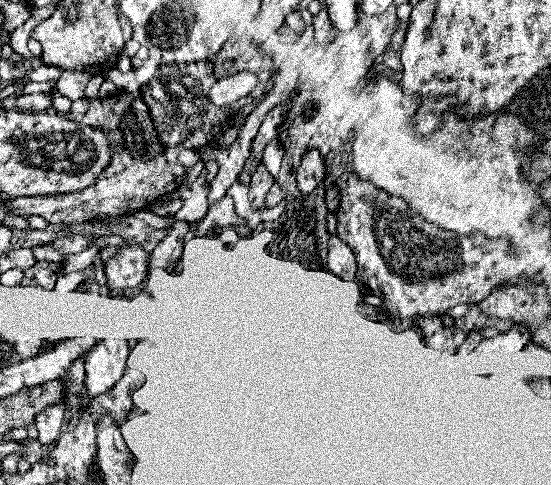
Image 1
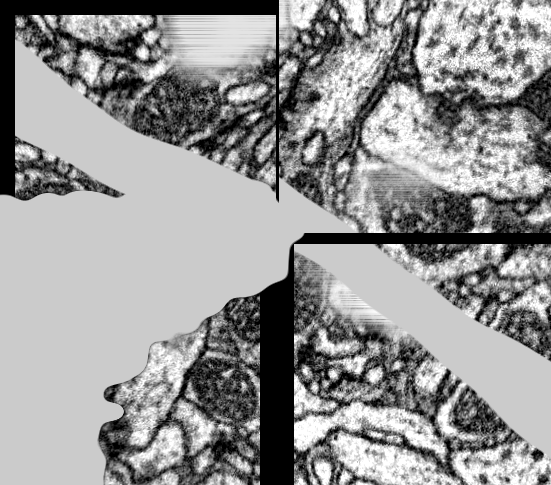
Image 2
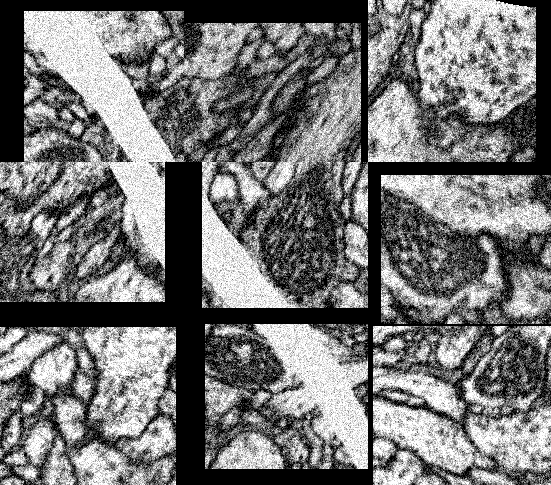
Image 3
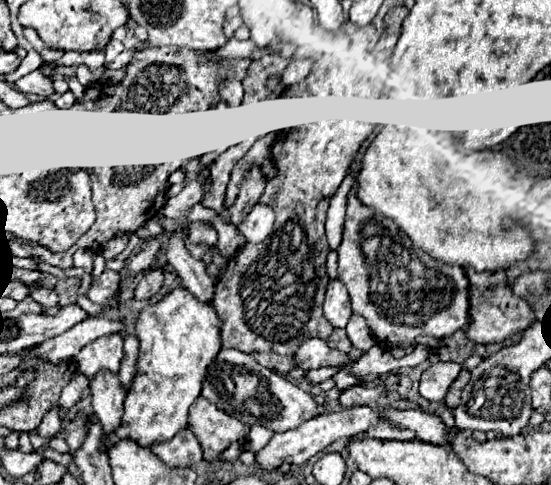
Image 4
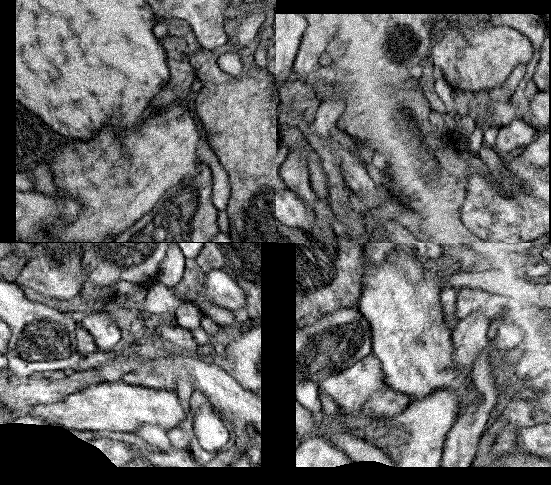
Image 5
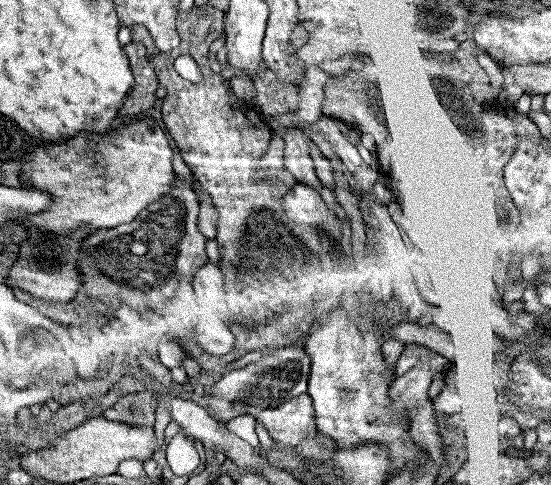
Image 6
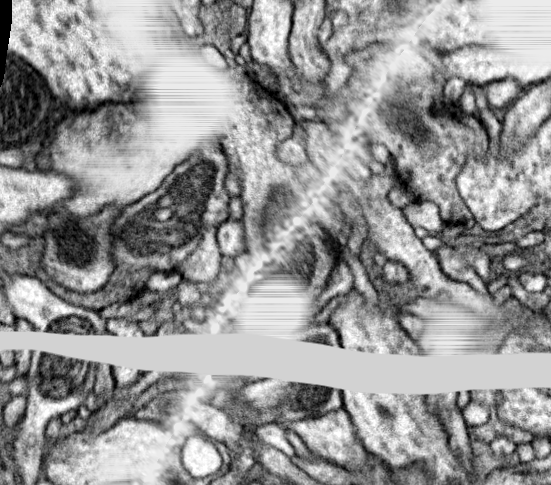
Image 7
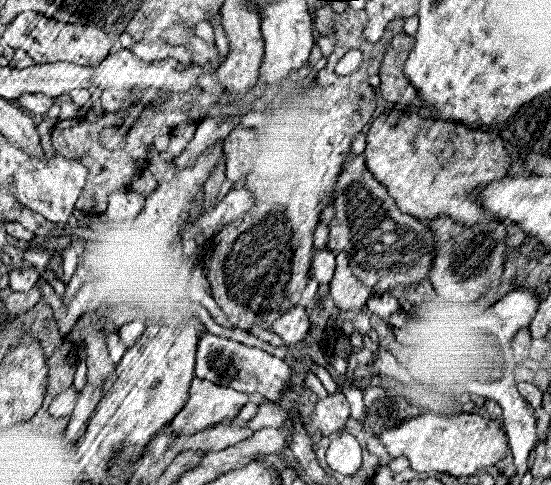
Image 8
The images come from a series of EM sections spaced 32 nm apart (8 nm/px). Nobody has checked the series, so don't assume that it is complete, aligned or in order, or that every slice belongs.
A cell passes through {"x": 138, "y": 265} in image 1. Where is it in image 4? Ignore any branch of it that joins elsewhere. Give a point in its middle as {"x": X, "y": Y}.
{"x": 101, "y": 290}

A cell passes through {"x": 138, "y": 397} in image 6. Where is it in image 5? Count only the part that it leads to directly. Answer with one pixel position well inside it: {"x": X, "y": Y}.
{"x": 156, "y": 373}

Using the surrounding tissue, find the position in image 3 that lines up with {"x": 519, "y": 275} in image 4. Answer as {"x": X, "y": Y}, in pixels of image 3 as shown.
{"x": 543, "y": 242}

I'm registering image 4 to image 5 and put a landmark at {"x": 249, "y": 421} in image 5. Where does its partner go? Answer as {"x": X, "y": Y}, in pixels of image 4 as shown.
{"x": 289, "y": 457}

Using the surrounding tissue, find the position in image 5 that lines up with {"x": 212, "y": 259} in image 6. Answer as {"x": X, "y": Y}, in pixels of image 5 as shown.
{"x": 222, "y": 230}

